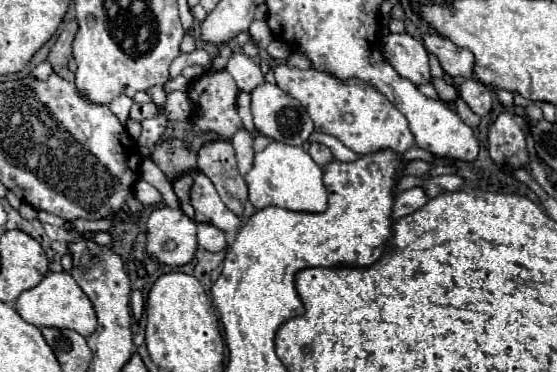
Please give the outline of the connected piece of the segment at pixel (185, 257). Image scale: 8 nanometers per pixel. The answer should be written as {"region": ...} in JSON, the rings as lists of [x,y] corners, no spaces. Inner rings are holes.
{"region":[[[179,208],[153,210],[147,222],[147,254],[161,264],[183,266],[197,250],[197,224]]]}

